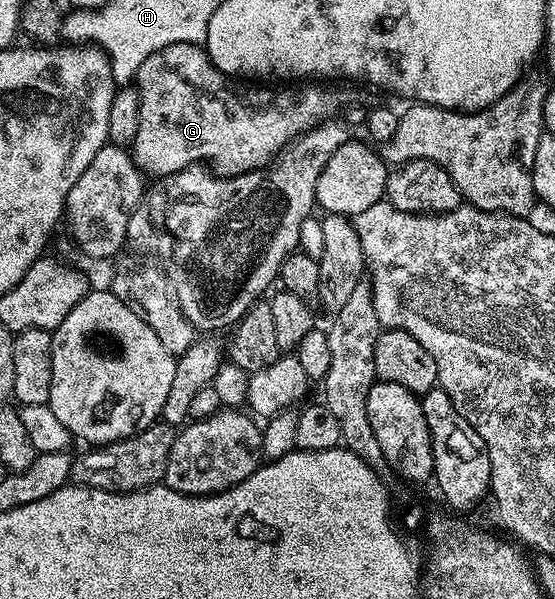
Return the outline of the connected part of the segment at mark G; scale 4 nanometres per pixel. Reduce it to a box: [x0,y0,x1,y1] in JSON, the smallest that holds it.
[129,43,347,177]

